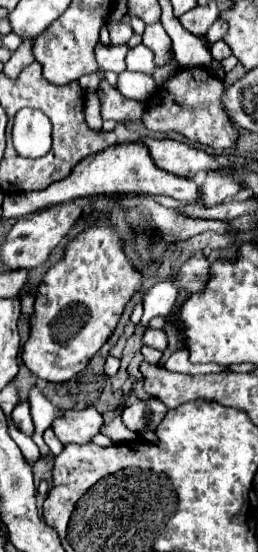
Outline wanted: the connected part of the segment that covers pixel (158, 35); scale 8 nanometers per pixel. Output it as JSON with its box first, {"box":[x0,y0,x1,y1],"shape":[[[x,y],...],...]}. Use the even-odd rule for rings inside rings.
{"box":[142,22,172,66],"shape":[[[162,22],[146,26],[146,30],[142,34],[142,44],[148,46],[154,52],[158,66],[168,62],[168,54],[170,54],[172,42],[170,42],[170,36],[166,34],[166,30],[162,28]]]}

